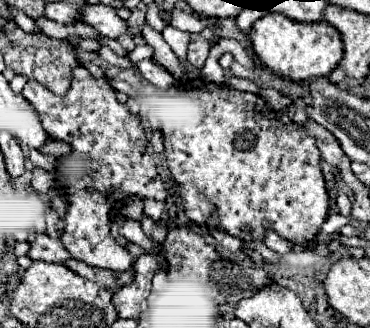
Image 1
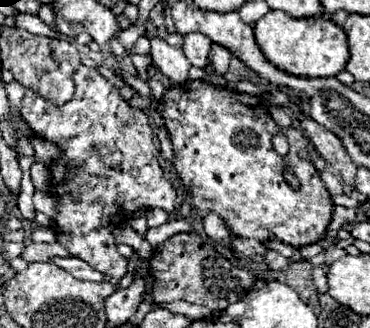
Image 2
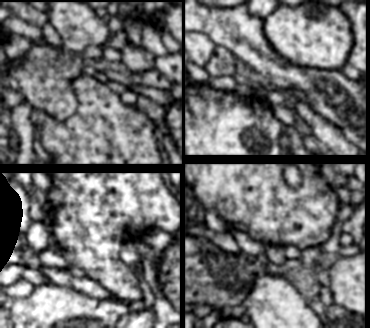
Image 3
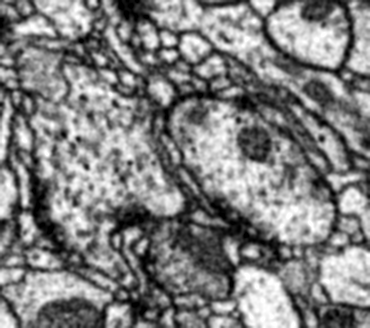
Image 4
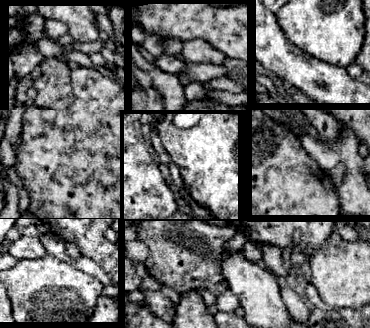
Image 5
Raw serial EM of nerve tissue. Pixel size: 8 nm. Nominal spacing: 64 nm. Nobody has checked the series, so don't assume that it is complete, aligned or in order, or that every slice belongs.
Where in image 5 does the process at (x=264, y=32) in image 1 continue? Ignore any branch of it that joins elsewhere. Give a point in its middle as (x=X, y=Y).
(x=332, y=25)

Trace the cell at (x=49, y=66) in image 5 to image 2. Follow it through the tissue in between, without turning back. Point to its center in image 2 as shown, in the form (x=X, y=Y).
(x=44, y=65)

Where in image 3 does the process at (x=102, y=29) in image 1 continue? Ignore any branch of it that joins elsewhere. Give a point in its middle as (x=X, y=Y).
(x=74, y=20)

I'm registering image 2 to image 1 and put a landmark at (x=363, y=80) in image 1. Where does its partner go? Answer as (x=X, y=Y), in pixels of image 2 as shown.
(x=368, y=82)

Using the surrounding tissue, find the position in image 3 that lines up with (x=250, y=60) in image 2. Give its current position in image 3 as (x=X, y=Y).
(x=256, y=58)

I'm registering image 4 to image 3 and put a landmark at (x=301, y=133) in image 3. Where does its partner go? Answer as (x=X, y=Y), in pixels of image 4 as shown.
(x=296, y=137)

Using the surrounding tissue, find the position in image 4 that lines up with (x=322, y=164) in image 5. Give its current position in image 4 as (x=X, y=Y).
(x=319, y=170)

